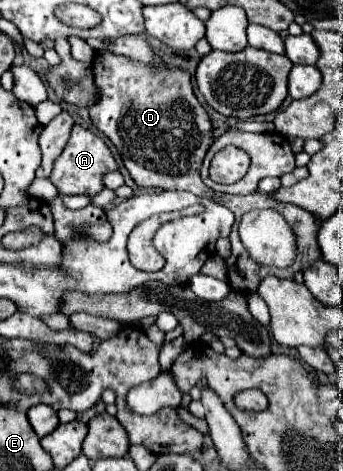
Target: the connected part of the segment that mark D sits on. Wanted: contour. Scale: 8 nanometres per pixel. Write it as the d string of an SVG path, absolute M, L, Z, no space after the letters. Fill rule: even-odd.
M103 51L101 57L93 63L93 81L99 93L99 99L89 105L89 117L95 123L95 127L109 137L109 141L119 149L125 167L129 169L131 177L139 187L159 187L169 191L191 191L195 195L209 197L235 215L235 225L231 229L231 245L233 253L229 259L229 285L235 291L257 291L259 281L265 275L277 275L277 277L293 277L297 271L307 269L315 259L319 259L321 251L317 245L317 229L319 221L309 215L309 211L277 203L273 197L265 193L251 193L251 195L223 195L215 193L211 189L205 189L200 177L200 165L205 155L213 145L213 127L207 111L197 101L193 89L191 89L191 75L183 69L171 69L167 65L149 67L139 61L131 61L123 55L107 53ZM193 141L197 141L197 148L193 152ZM251 209L277 209L285 221L291 225L295 237L297 237L297 257L295 261L285 269L269 269L265 265L255 263L247 249L243 247L237 227L241 221L241 215Z

